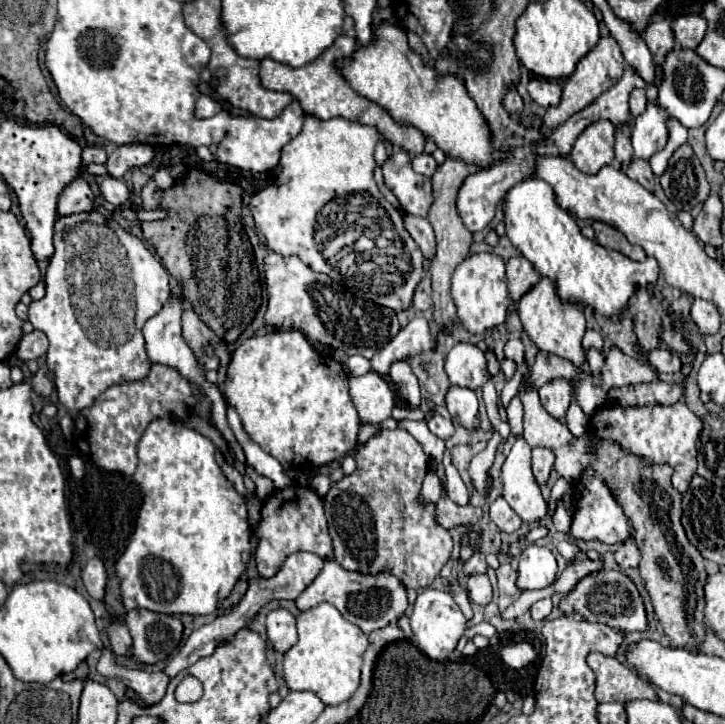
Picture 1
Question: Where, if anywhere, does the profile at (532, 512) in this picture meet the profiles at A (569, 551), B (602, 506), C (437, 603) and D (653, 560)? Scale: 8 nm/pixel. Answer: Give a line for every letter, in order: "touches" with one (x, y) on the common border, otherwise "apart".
A: apart
B: apart
C: apart
D: touches (525, 441)

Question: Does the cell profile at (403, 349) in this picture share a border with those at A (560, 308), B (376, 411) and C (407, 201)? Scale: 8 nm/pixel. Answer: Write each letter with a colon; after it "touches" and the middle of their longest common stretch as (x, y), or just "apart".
A: apart
B: touches (379, 373)
C: apart

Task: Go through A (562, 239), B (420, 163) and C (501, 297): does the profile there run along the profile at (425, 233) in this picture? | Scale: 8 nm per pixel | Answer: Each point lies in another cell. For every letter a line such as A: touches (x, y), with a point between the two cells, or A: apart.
A: apart
B: apart
C: apart

